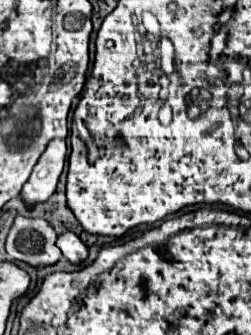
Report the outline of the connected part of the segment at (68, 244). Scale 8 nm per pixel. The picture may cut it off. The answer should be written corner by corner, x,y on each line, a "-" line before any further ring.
66,231
66,233
58,235
56,245
58,245
58,249
62,251
62,255
64,255
70,263
74,263
74,265
82,263
82,261
88,257
88,247
86,247
86,245
80,241
80,237
74,235
72,231

